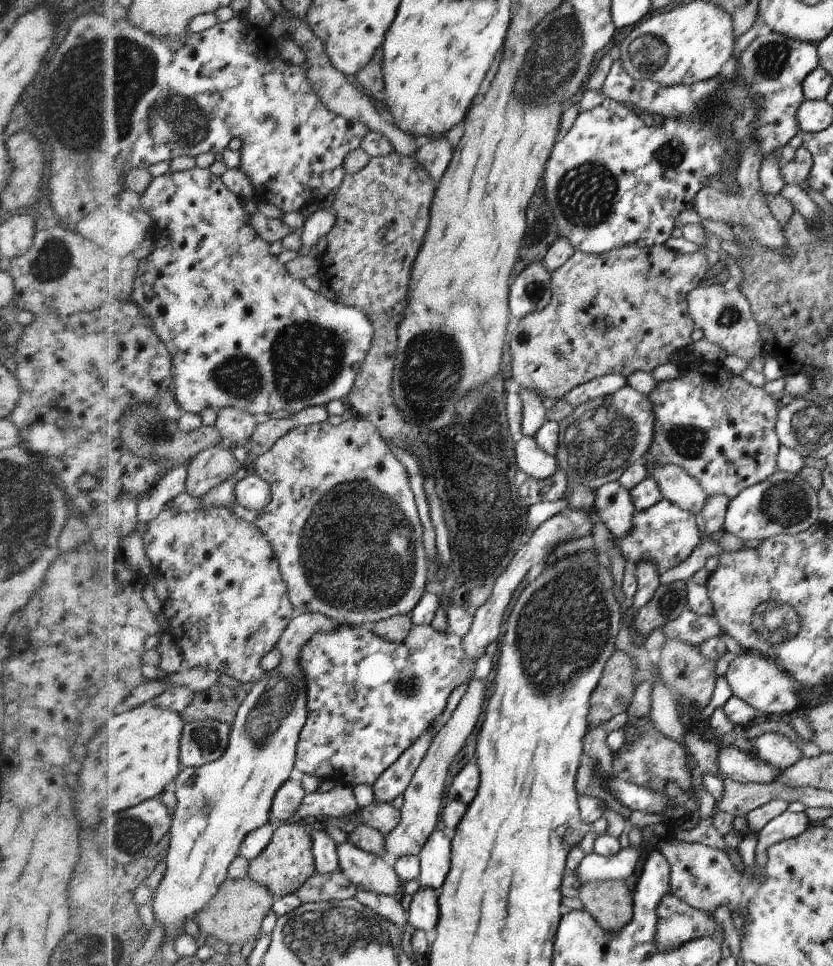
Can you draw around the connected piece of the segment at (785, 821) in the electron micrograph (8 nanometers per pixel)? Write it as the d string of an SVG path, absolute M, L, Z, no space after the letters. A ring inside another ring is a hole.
M786 810L768 822L764 828L761 828L757 834L755 849L755 872L757 876L764 876L764 869L768 860L767 850L772 845L802 834L809 825L810 820L804 811L791 813Z

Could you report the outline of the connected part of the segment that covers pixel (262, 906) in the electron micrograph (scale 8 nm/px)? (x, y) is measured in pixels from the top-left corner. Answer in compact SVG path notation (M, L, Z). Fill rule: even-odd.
M248 876L242 880L229 878L216 895L214 901L205 907L197 918L201 924L201 929L216 937L222 942L229 945L250 944L250 942L258 942L262 936L262 924L266 920L266 916L273 911L276 896L273 892L263 884L256 882L252 877Z

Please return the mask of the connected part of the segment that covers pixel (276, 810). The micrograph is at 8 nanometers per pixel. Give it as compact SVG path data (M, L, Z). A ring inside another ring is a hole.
M290 779L285 782L283 788L276 795L270 823L277 825L278 822L286 822L292 816L296 816L306 796L308 796L308 792L300 780Z

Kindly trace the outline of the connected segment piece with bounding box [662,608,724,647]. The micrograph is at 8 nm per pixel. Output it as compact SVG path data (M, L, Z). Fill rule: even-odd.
M686 609L676 620L662 627L665 638L700 646L704 641L724 635L718 621L711 615L699 615Z

